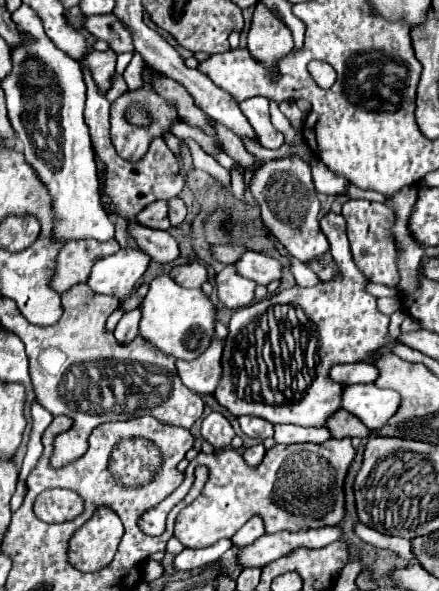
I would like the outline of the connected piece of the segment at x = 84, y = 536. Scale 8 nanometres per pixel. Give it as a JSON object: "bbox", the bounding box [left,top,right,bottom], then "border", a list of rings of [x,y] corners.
{"bbox":[70,508,124,572],"border":[[[100,508],[72,538],[70,538],[70,562],[82,572],[96,572],[106,566],[122,540],[124,526],[120,518],[108,510]]]}

